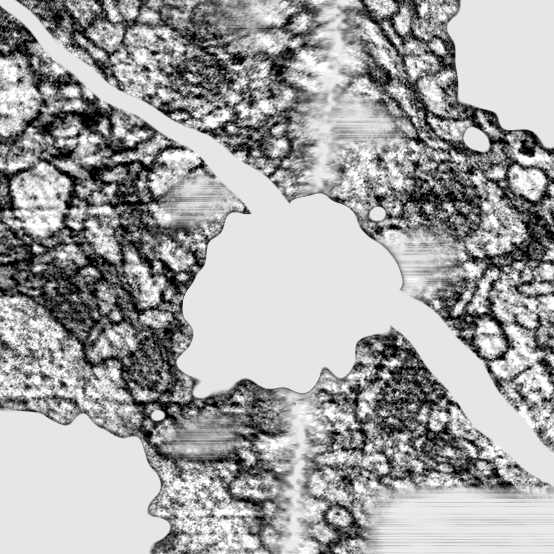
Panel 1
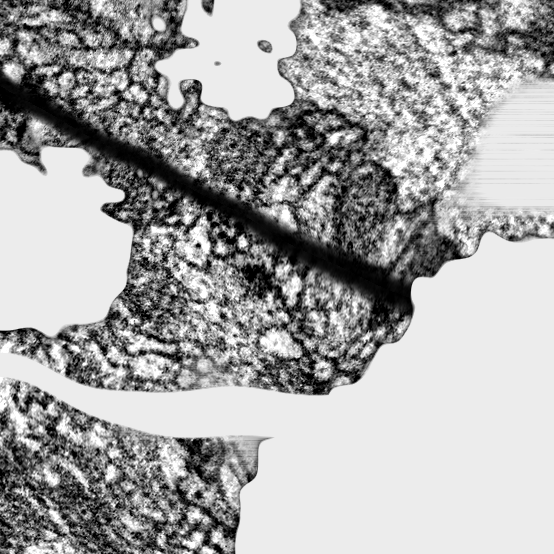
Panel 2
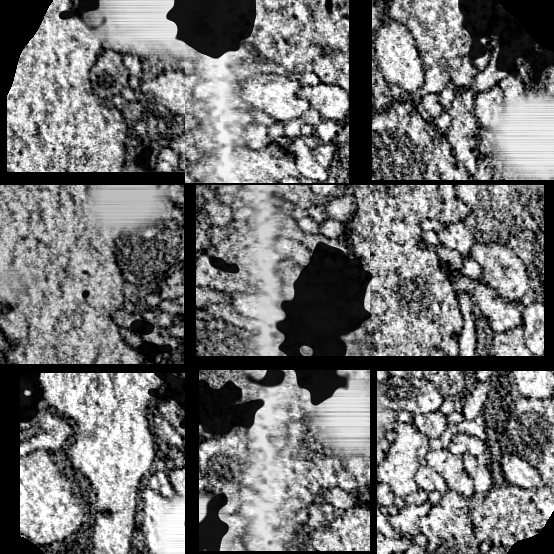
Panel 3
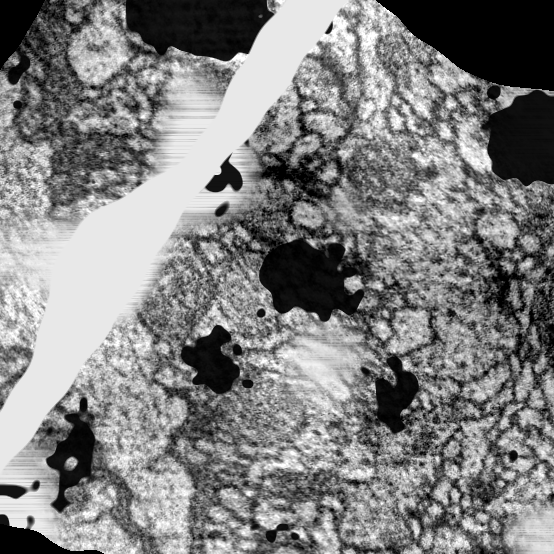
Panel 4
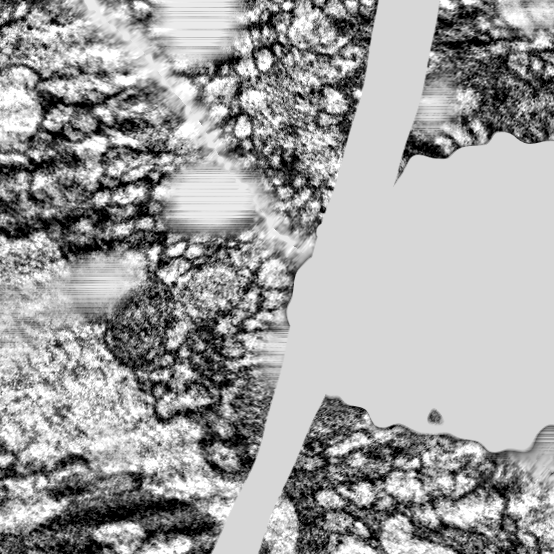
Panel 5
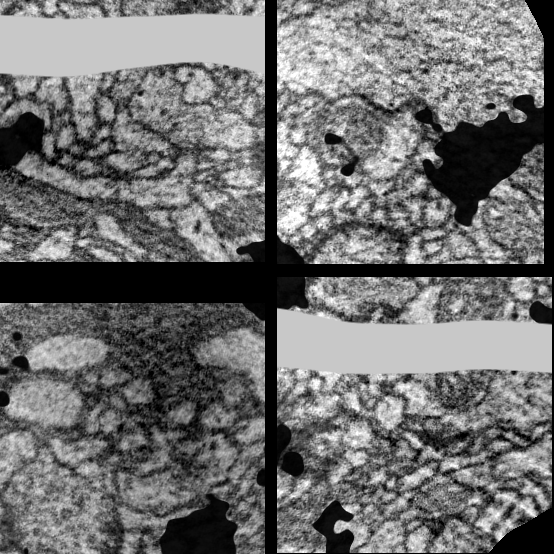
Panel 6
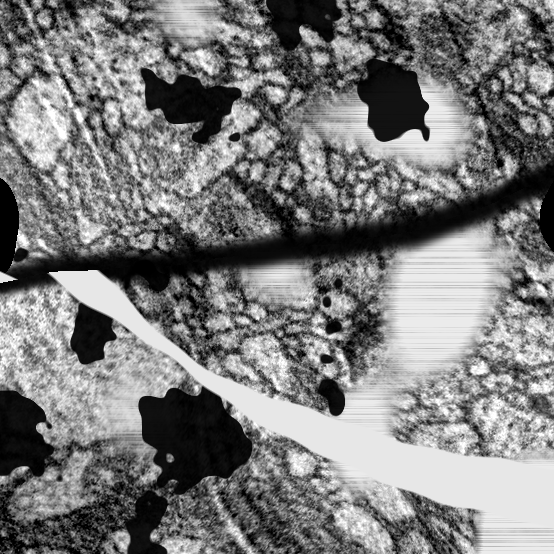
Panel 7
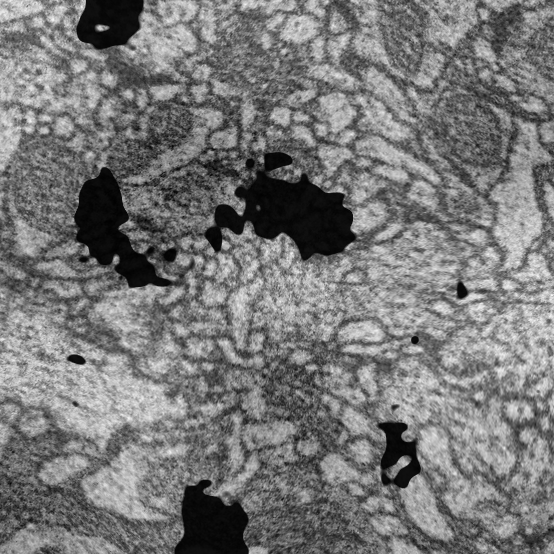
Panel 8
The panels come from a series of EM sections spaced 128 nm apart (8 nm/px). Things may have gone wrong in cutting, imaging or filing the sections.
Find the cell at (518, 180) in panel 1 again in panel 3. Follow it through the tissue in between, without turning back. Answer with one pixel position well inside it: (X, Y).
(533, 378)

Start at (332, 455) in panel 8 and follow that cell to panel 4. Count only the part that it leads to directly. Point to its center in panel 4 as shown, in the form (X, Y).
(230, 499)

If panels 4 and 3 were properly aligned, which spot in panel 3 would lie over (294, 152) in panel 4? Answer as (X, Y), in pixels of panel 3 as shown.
(297, 128)

